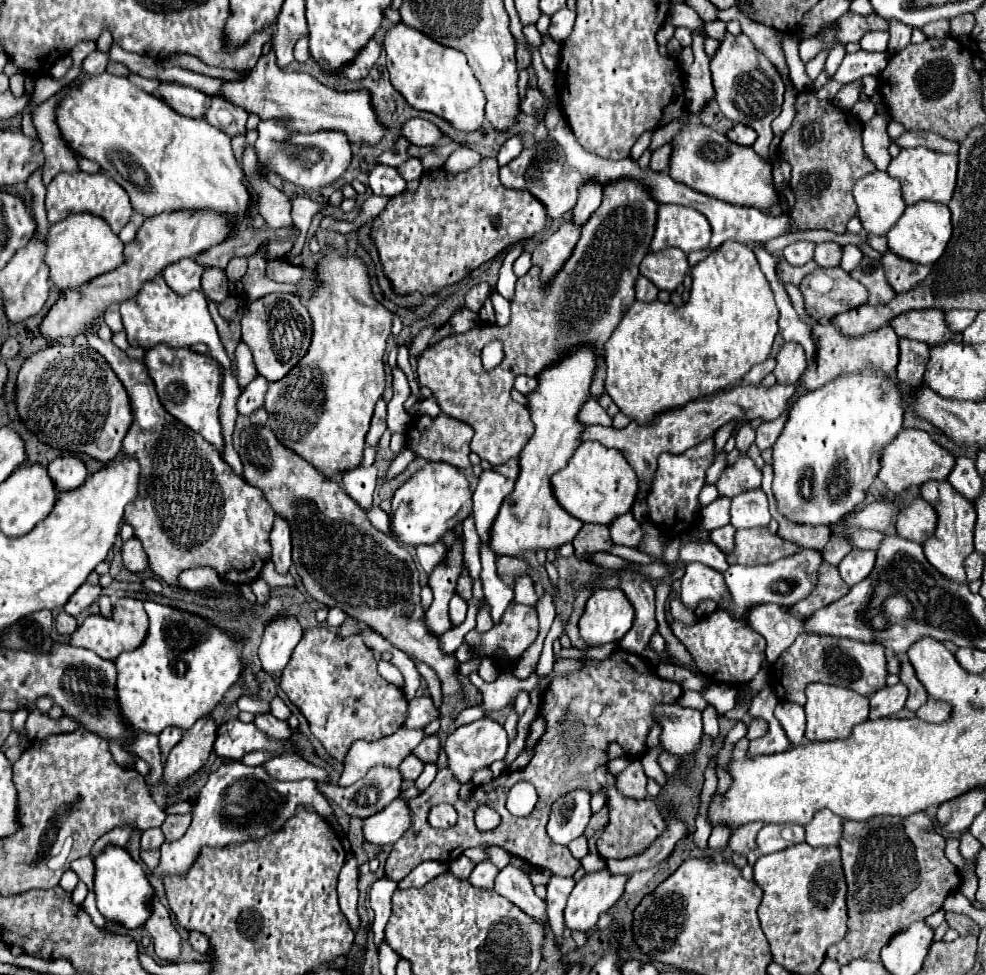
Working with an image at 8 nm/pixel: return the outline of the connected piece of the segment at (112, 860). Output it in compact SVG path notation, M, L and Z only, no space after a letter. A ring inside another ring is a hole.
M107 844L101 852L97 852L93 856L93 864L95 864L93 890L97 896L97 910L107 920L119 922L125 928L143 926L143 922L149 916L149 896L153 896L153 888L145 876L143 866L137 864L131 858L131 854L117 844Z

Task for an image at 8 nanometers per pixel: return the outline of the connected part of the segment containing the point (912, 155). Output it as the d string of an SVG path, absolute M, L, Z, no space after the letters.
M905 148L897 158L891 160L887 174L897 178L903 188L903 198L907 204L917 204L919 200L933 200L933 202L949 202L955 190L957 178L957 156L939 154L927 148Z

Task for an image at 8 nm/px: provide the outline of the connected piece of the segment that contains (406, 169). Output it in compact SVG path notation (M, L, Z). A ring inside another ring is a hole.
M409 158L405 164L399 166L399 172L401 172L401 176L403 176L407 182L419 180L421 174L423 174L423 164L421 164L421 160L417 160L417 158Z

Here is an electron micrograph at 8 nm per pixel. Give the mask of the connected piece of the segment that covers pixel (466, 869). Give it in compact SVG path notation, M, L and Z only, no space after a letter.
M459 856L457 860L453 860L453 862L449 864L449 870L451 870L457 878L467 878L467 876L473 872L473 870L471 870L473 866L475 866L475 864L469 862L465 856Z

